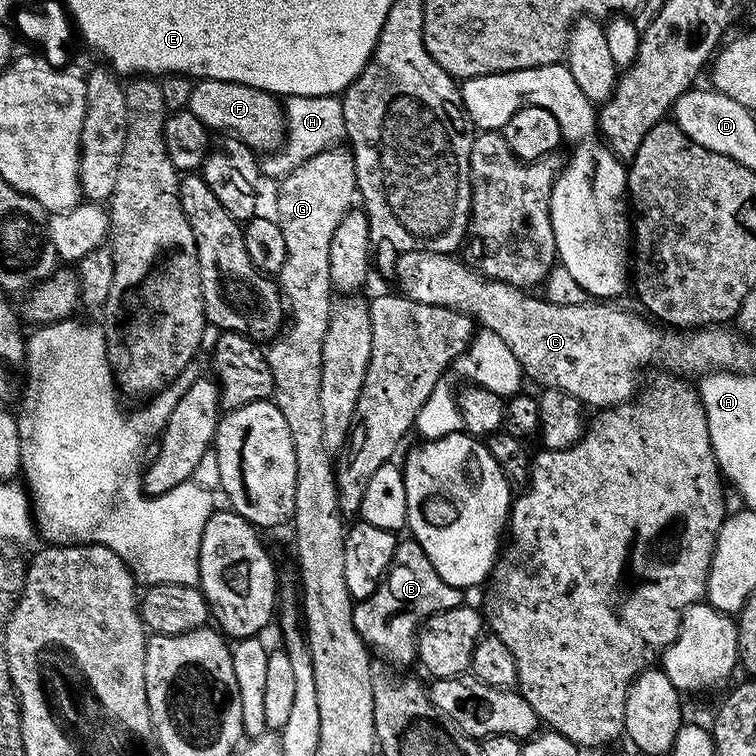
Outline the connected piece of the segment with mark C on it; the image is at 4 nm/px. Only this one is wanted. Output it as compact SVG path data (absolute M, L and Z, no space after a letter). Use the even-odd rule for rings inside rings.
M442 252L403 253L394 269L395 275L400 275L403 295L417 304L435 304L438 308L453 308L455 312L471 316L481 329L498 334L498 338L510 346L510 354L518 358L521 373L527 379L529 376L537 380L544 388L566 390L566 394L574 394L574 398L578 398L589 409L615 408L617 404L629 403L637 395L636 379L640 376L640 367L644 360L658 355L664 344L660 337L661 329L655 323L649 322L643 315L631 316L620 308L611 308L613 305L608 302L551 304L548 300L528 296L532 294L525 289L491 279L469 268L467 263L459 259L452 259L456 258Z

